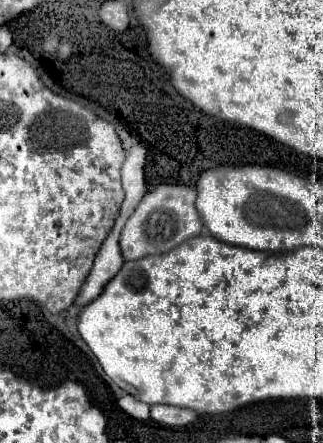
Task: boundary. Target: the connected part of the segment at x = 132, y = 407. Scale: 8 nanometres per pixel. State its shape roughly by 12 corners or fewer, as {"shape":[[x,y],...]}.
{"shape":[[131,395],[119,407],[133,419],[149,419],[149,405]]}

